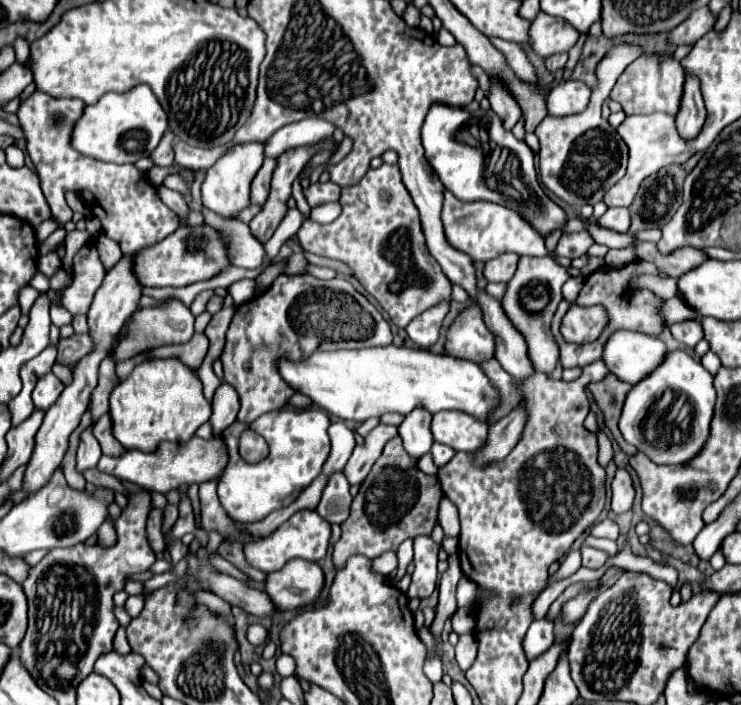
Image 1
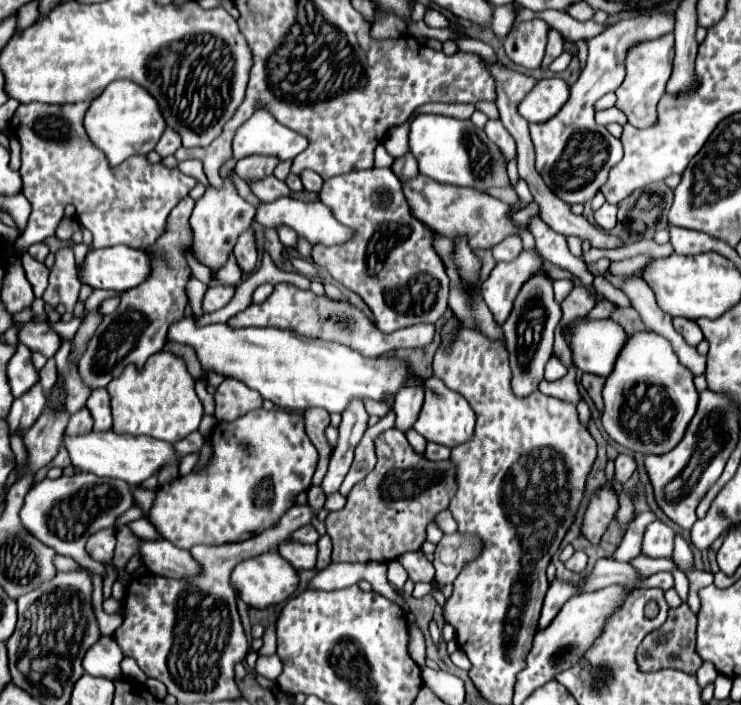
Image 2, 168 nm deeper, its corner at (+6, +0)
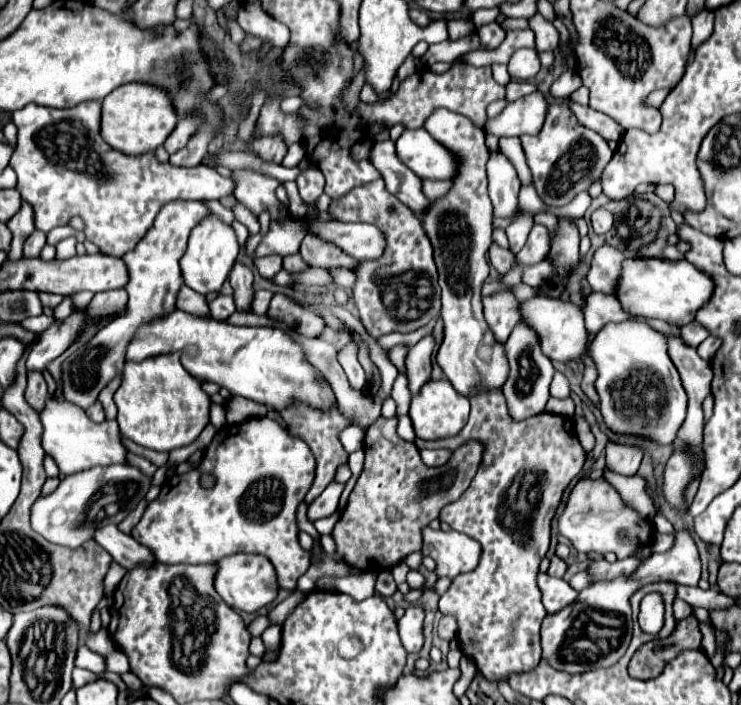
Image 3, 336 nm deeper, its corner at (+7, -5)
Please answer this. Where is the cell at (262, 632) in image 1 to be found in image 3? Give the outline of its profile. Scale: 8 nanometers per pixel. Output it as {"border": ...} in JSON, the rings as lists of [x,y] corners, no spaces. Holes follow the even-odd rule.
{"border":[[[258,616],[258,618],[254,618],[254,620],[250,622],[248,632],[250,632],[252,636],[262,636],[262,632],[264,632],[268,626],[270,626],[270,620],[268,620],[266,616]]]}

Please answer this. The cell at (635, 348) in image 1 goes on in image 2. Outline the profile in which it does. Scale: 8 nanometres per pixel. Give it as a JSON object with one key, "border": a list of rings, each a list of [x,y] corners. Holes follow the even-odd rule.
{"border":[[[577,317],[571,323],[565,325],[565,329],[569,331],[569,349],[571,349],[571,357],[573,363],[579,371],[583,373],[593,373],[593,375],[601,375],[607,377],[613,371],[615,359],[621,351],[621,347],[625,345],[627,333],[611,319],[589,319],[587,317]]]}

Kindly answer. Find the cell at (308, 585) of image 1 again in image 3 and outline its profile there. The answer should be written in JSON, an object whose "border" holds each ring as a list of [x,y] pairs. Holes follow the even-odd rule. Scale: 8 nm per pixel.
{"border":[[[234,554],[226,556],[218,562],[218,576],[216,576],[216,592],[230,604],[234,610],[244,612],[258,612],[260,608],[268,606],[278,596],[278,580],[272,562],[262,554]]]}

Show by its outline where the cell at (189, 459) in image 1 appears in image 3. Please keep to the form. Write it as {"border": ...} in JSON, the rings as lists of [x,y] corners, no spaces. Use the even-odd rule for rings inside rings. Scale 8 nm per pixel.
{"border":[[[50,398],[46,408],[40,412],[40,420],[44,426],[42,448],[48,456],[54,458],[62,474],[76,474],[94,466],[110,466],[110,464],[128,464],[126,446],[122,444],[122,434],[116,419],[104,420],[102,424],[94,424],[86,418],[84,410],[66,402]]]}

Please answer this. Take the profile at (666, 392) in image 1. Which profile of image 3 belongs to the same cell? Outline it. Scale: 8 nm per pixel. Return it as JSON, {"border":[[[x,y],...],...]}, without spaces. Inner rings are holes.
{"border":[[[610,322],[592,340],[590,358],[598,370],[596,390],[608,430],[624,436],[640,436],[658,446],[674,444],[686,420],[688,394],[680,382],[678,370],[668,358],[666,336],[642,322]]]}

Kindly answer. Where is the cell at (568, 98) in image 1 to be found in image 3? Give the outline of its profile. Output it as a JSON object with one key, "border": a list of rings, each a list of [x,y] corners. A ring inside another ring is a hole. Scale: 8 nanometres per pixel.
{"border":[[[536,90],[516,102],[510,102],[500,116],[486,122],[486,130],[494,136],[522,136],[522,134],[538,134],[548,112],[546,96]]]}

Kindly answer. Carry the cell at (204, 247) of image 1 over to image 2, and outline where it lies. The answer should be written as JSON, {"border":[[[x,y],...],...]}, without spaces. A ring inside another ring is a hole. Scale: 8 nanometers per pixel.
{"border":[[[117,245],[109,249],[93,249],[87,253],[85,261],[77,269],[77,279],[93,289],[111,289],[123,293],[143,283],[149,277],[149,265],[151,265],[151,255],[147,251],[137,251],[125,245]]]}

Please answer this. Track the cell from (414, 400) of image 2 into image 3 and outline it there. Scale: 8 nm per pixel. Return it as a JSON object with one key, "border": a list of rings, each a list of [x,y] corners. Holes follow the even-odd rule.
{"border":[[[428,334],[416,346],[412,346],[406,356],[406,378],[408,378],[408,390],[412,396],[416,396],[420,388],[430,380],[432,350],[434,350],[434,338]]]}

